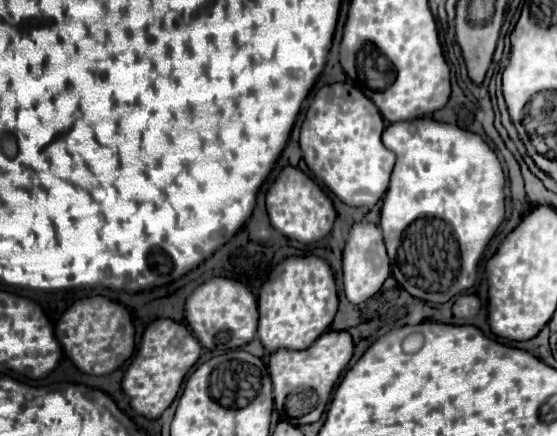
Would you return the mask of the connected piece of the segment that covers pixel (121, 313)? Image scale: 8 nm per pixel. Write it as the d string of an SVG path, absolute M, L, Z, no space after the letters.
M86 296L64 310L54 334L72 362L86 374L108 374L134 352L134 324L128 310L104 296Z

